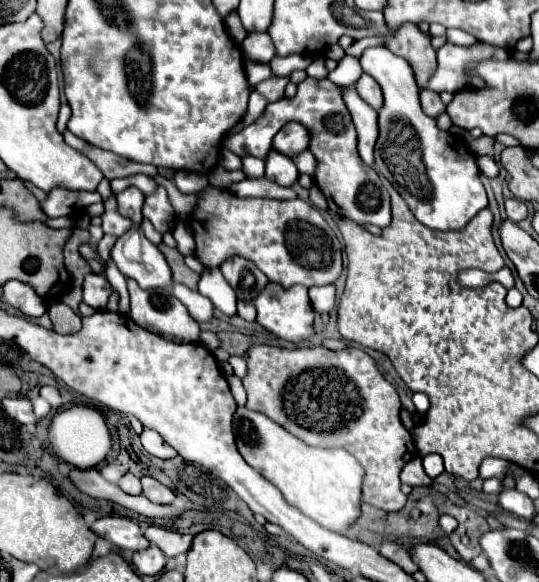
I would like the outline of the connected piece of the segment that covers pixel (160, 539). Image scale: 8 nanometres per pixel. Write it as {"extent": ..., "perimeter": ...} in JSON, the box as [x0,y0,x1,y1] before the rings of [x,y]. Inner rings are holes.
{"extent":[145,525,193,557],"perimeter":[[[157,525],[147,527],[145,537],[151,541],[151,545],[157,545],[167,557],[175,557],[179,553],[189,551],[191,541],[193,541],[193,535],[183,535],[183,533],[163,529],[163,527],[157,527]]]}

